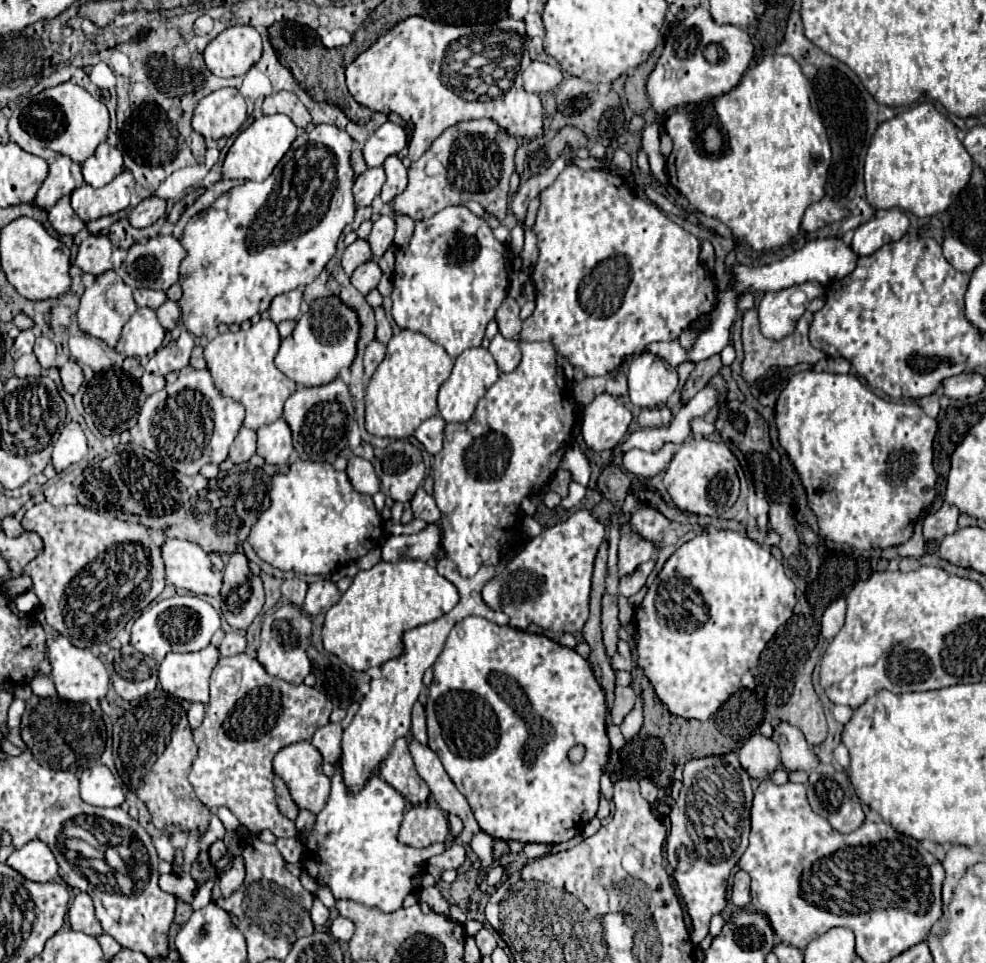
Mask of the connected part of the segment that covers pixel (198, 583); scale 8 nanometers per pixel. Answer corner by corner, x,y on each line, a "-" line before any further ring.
168,539
162,547
162,559
166,563
166,579
174,587
196,595
220,595
222,573
214,569
208,553
200,545
186,539

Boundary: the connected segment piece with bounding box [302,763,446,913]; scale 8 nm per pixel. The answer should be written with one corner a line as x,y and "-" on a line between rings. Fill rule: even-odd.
336,763
334,767
336,767
336,773
330,779
332,781
330,799
326,807
316,815
316,821
304,841
302,867
320,885
330,887
334,899
350,899
350,901
358,901
360,905
370,905
382,913
392,913
402,907
408,893
416,893
422,887
424,865
428,863
430,857
442,855
446,847
444,843
430,845
426,849
412,849
412,847
400,845
396,835
398,835
398,827
404,815
406,799
392,785
388,785
378,773
366,779
366,785
360,791
350,791
342,779
340,763

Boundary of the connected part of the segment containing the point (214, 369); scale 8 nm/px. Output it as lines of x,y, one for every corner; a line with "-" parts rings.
268,317
260,319
246,331
226,331
216,335
206,347
204,347
204,359
206,367
222,391
222,395
242,403
246,407
246,419
244,425
250,429
258,429
262,425
274,423
282,417
284,401
296,391
296,383
288,379
276,365
274,357
280,349
280,333
274,321

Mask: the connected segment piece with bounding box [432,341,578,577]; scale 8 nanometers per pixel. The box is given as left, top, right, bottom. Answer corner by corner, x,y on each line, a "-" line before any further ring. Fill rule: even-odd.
520,341
520,351
522,351
520,365
514,371
510,371
510,373
500,373
498,381
478,401
472,419
466,421
466,423
450,423
450,425
446,425
446,429
444,429
444,447
442,447
440,453
434,455
434,461
432,461
434,499
436,499
438,509
442,511
442,521
440,521
442,523
442,529
444,529
444,541
442,541
442,545
444,545
446,557
450,557
458,565
458,571
460,571
462,577
472,577
478,571
478,567
484,565
484,563
490,563
490,565
500,565
502,563
502,551
514,541
514,529
518,525
516,521
520,521
520,501
524,497
530,497
530,495
542,491
542,487
554,475
560,459
566,453
566,449
570,447
570,421
572,421
572,427
574,427
574,419
576,419
578,407
572,401
570,387
566,385
566,379
564,379
562,371
556,365
556,351
554,351
554,347
548,341
534,341
534,343

